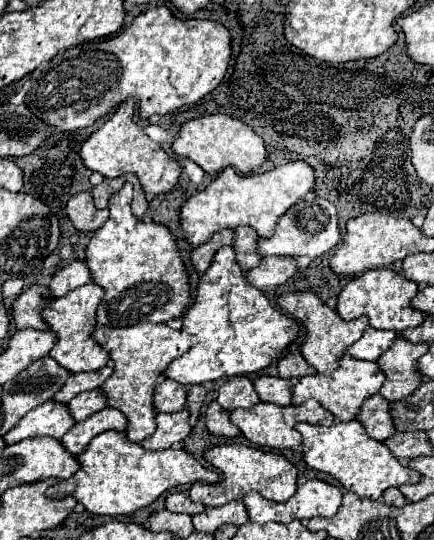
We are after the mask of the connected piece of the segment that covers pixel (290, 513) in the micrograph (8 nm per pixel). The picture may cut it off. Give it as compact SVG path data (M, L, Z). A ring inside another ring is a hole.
M311 479L311 481L305 481L303 485L299 485L295 495L289 501L285 501L285 503L267 501L257 491L245 495L243 503L245 503L245 507L249 507L251 521L269 523L269 521L291 521L291 519L307 521L307 519L313 519L317 515L319 517L333 517L339 511L339 507L341 507L341 499L343 499L343 493L341 493L341 489L337 485L331 485L331 483L321 481L321 479Z

